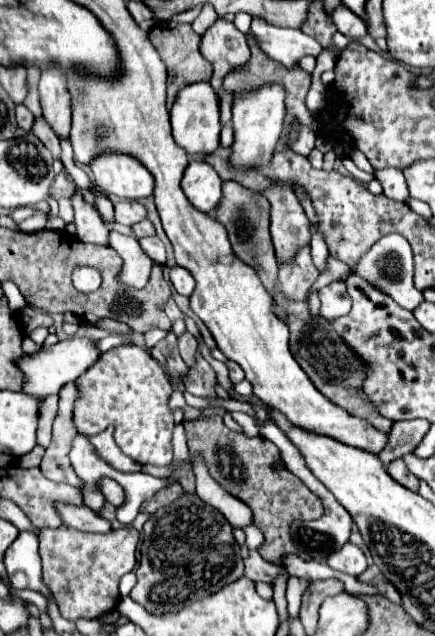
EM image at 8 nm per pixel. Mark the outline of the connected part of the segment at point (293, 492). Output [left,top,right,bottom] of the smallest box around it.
[184,415,322,569]

